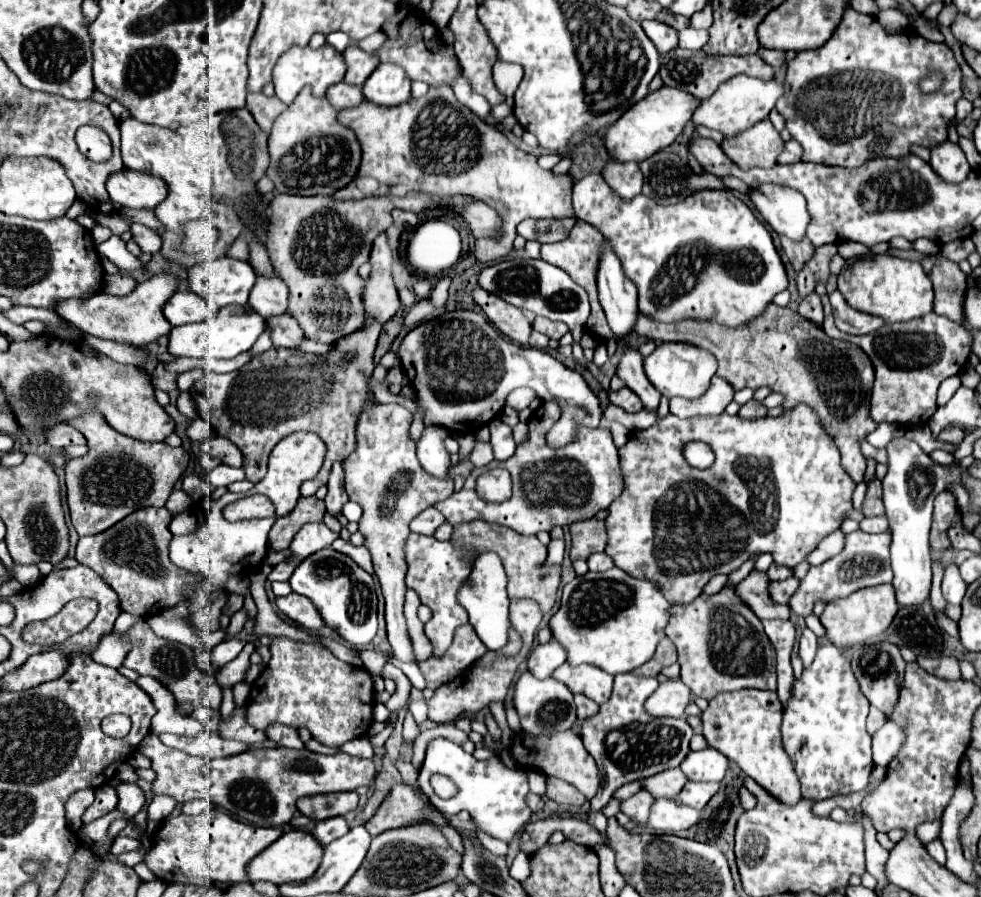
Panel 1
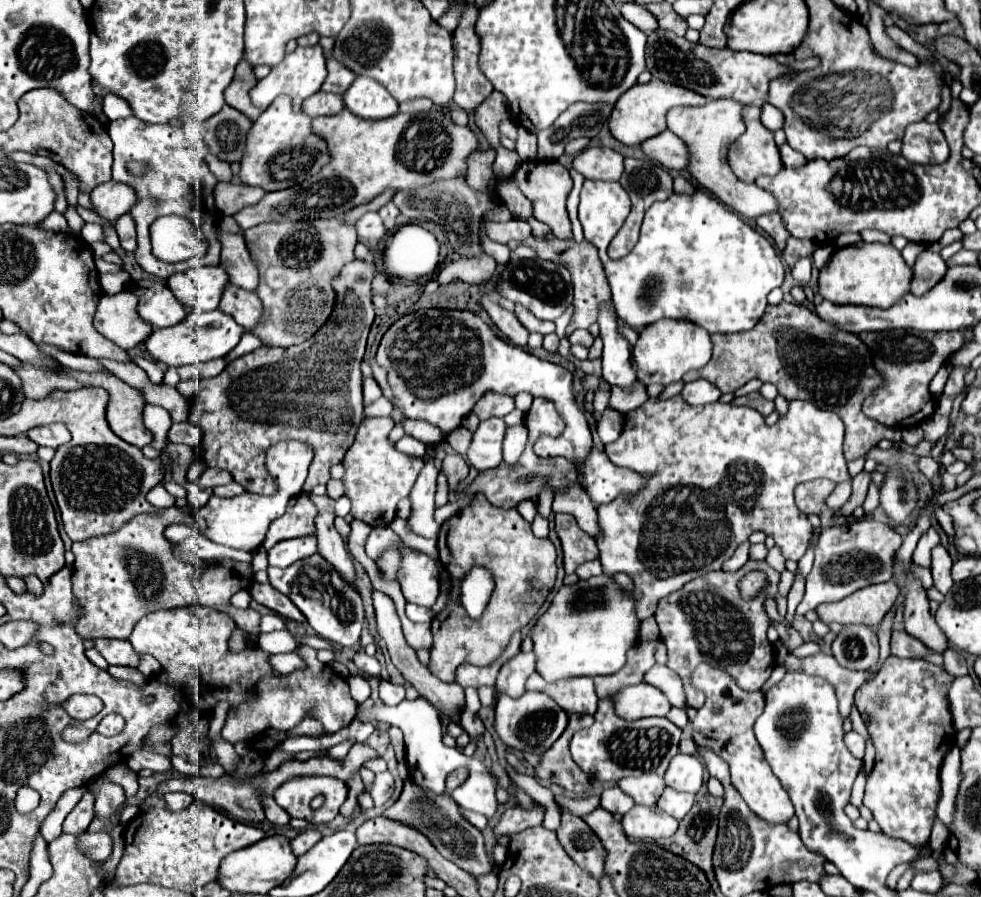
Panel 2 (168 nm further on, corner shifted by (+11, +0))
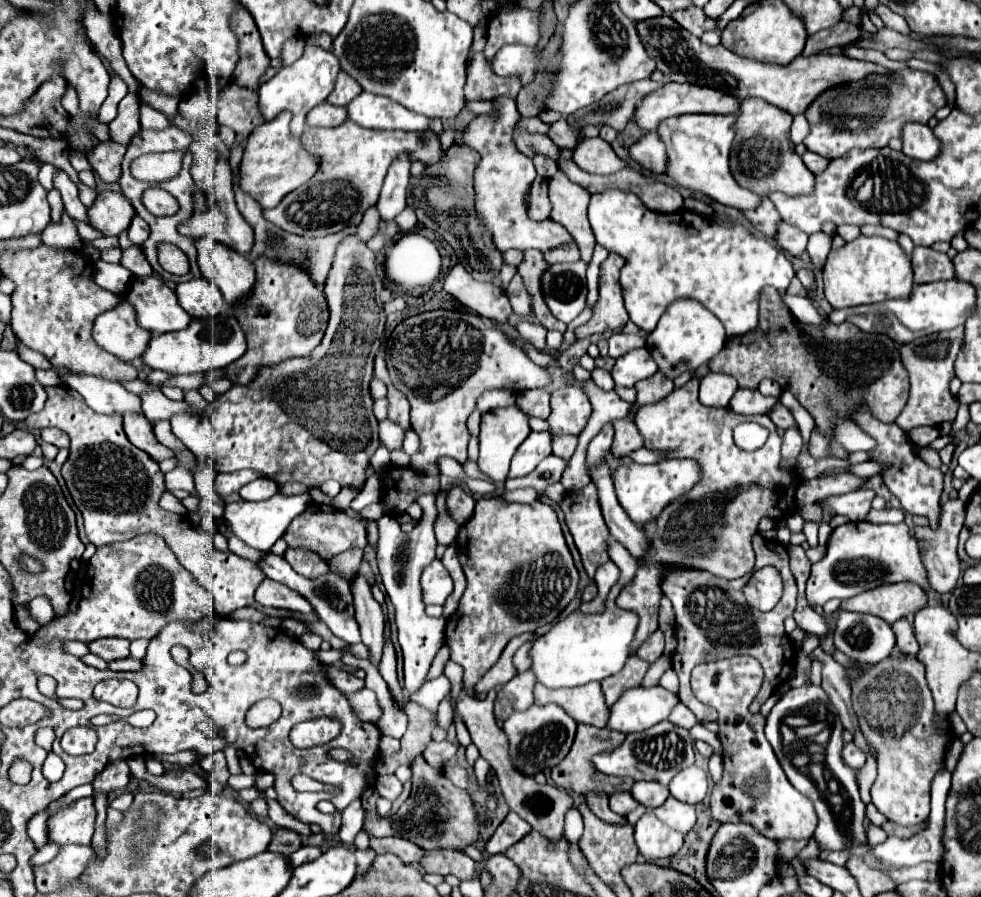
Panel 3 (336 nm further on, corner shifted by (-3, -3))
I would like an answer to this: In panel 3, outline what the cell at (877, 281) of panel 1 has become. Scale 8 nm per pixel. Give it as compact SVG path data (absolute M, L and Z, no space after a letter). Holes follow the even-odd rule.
M865 235L829 253L827 263L823 267L823 283L825 297L833 309L879 303L885 299L907 299L911 295L911 289L915 287L911 259L905 255L899 243L883 237Z

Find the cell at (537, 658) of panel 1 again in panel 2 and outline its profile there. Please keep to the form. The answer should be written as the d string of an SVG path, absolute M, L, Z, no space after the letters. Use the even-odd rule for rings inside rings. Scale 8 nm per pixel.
M519 652L515 658L501 666L495 682L495 694L499 696L507 692L511 698L519 698L525 692L525 682L533 672L535 672L533 652L529 654Z

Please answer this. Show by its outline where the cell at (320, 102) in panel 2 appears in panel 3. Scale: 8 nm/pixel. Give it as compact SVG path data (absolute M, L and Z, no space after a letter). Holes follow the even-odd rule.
M331 103L317 105L317 107L307 115L309 127L337 127L337 125L345 123L345 119L347 119L347 109L345 109L345 107L331 105Z

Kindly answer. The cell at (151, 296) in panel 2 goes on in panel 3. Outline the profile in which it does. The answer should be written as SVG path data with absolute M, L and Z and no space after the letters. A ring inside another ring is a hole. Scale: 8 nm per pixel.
M155 275L133 279L125 299L135 305L137 323L153 335L179 331L191 323L191 315L179 309L175 291Z

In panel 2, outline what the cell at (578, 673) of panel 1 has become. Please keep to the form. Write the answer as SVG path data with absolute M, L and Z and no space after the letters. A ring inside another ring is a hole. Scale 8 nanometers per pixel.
M531 674L525 690L545 692L549 694L565 712L569 714L595 714L597 712L597 694L593 686L593 678L569 678L555 684L545 682L539 674Z

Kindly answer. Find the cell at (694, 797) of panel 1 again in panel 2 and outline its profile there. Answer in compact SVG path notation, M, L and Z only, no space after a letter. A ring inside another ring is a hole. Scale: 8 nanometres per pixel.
M665 788L665 792L661 794L661 798L657 802L659 810L663 810L665 814L673 816L679 822L691 810L691 806L693 806L693 794L681 794L681 792L669 790L669 788Z

